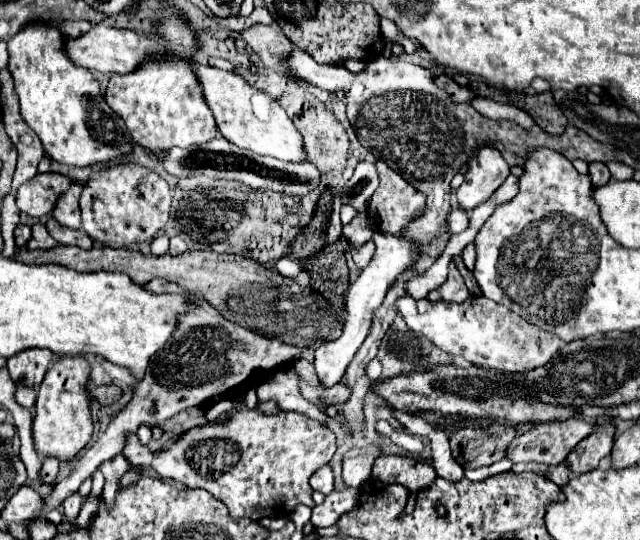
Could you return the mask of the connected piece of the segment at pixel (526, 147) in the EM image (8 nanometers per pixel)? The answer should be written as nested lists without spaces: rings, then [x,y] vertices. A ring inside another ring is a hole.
[[[294,50],[288,58],[288,70],[290,74],[320,86],[324,90],[346,92],[346,102],[350,108],[350,124],[354,126],[354,132],[360,140],[360,144],[370,150],[378,160],[386,162],[392,170],[400,172],[406,182],[416,186],[420,192],[428,196],[426,212],[422,218],[408,224],[408,228],[402,232],[402,236],[410,236],[416,240],[416,244],[424,250],[424,258],[416,262],[414,268],[404,272],[388,290],[380,310],[376,310],[372,330],[360,350],[356,352],[354,360],[350,362],[350,368],[346,370],[346,382],[350,388],[350,398],[342,406],[346,422],[356,428],[364,430],[364,396],[371,386],[371,381],[366,376],[366,364],[376,358],[378,346],[388,332],[390,324],[396,316],[396,296],[404,296],[404,282],[410,280],[416,274],[422,274],[428,270],[428,266],[440,256],[444,250],[450,234],[446,230],[446,218],[450,212],[450,180],[460,170],[462,164],[468,162],[472,156],[472,150],[478,150],[482,146],[494,146],[502,152],[506,162],[510,166],[524,166],[524,162],[530,156],[530,150],[550,148],[566,156],[568,160],[584,160],[584,162],[610,162],[614,160],[614,148],[610,144],[600,144],[598,140],[592,140],[586,132],[580,132],[574,126],[568,126],[564,134],[552,136],[544,132],[538,126],[532,128],[520,128],[514,122],[508,120],[490,120],[482,114],[478,114],[472,104],[454,104],[450,96],[436,86],[434,78],[436,72],[424,66],[416,66],[398,58],[376,58],[368,62],[368,66],[360,74],[352,74],[342,64],[320,64],[308,52]]]

